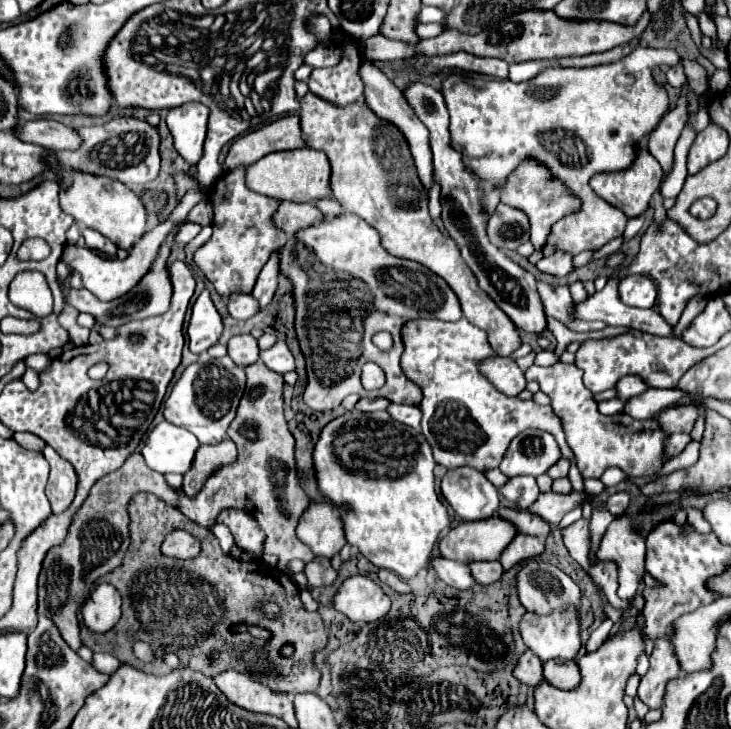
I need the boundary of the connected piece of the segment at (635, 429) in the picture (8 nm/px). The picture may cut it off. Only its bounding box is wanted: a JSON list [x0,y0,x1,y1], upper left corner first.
[524,362,666,478]

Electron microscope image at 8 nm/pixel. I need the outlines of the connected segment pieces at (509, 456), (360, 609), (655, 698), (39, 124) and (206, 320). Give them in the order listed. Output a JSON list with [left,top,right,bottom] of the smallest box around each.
[[498,428,560,478],[332,574,390,624],[638,640,682,708],[12,118,80,150],[188,290,222,354]]

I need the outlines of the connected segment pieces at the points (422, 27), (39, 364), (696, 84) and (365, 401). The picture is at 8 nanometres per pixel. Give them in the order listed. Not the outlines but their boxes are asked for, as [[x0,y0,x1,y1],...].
[[416,24,444,38],[24,354,52,374],[684,60,708,96],[354,398,390,412]]

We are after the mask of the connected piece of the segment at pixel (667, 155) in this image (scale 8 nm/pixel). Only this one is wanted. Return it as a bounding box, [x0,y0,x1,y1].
[648,88,688,172]

